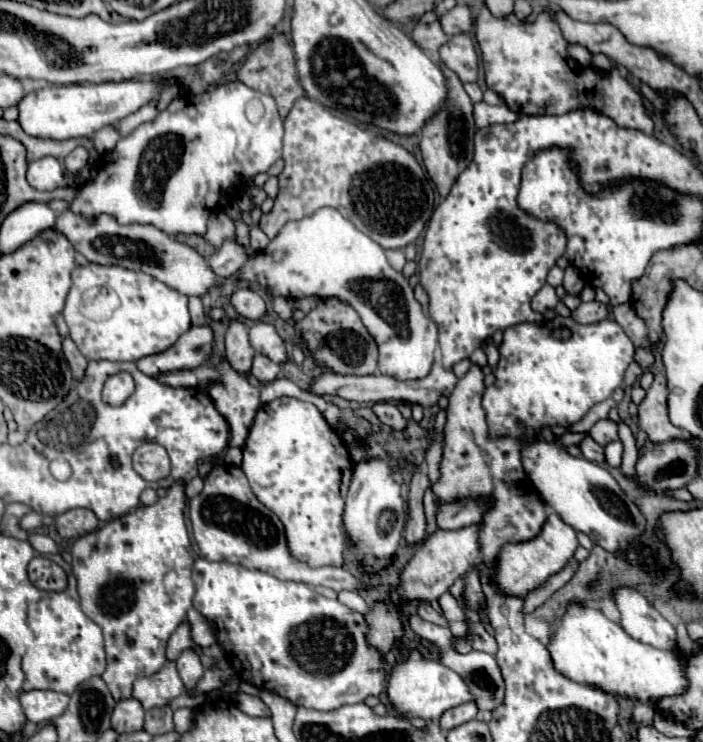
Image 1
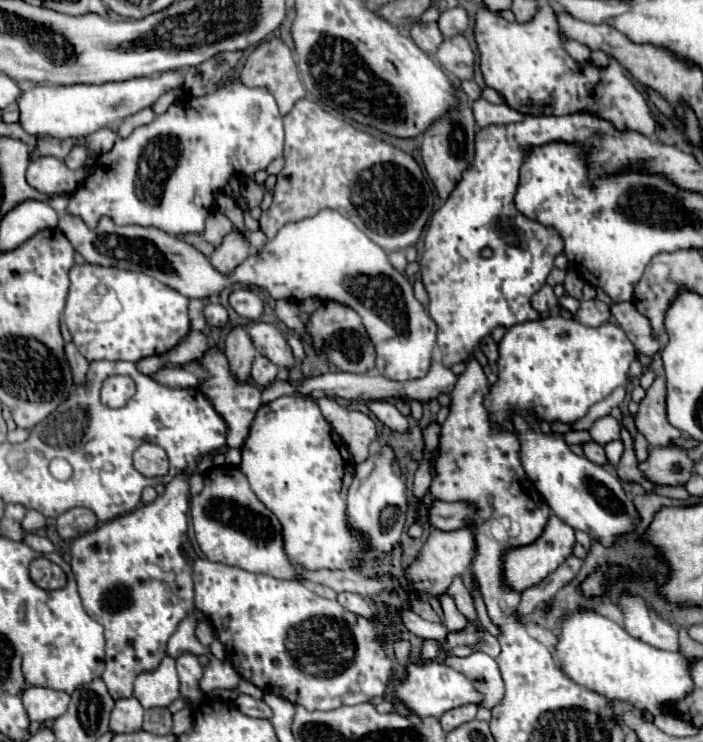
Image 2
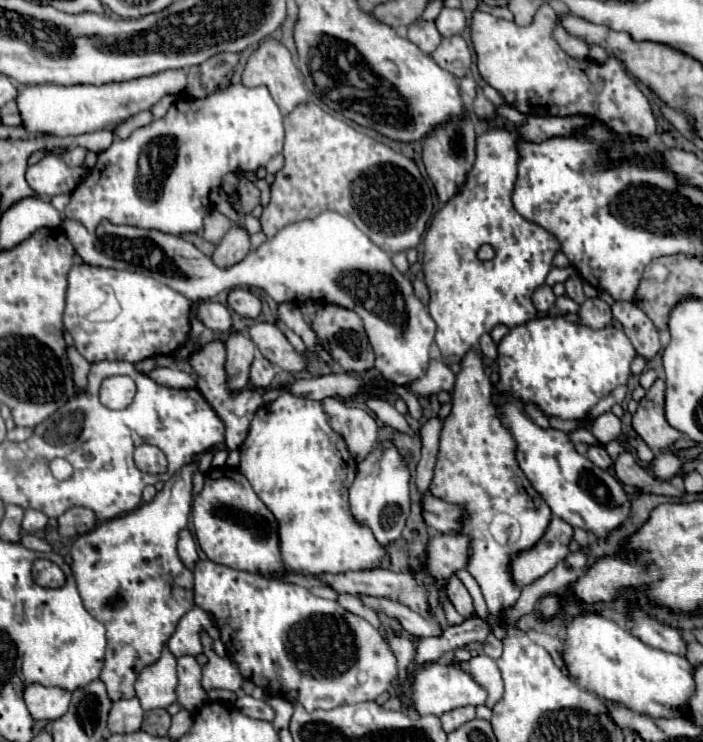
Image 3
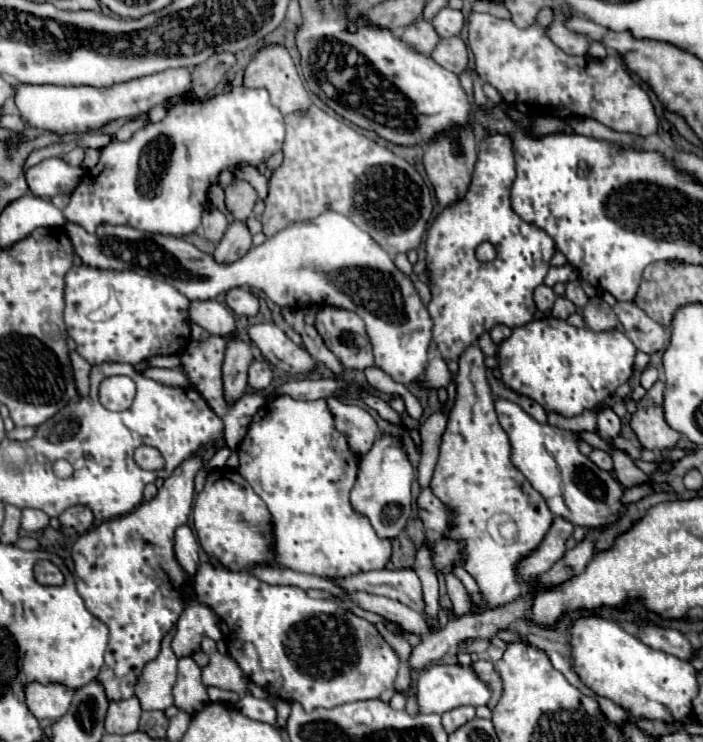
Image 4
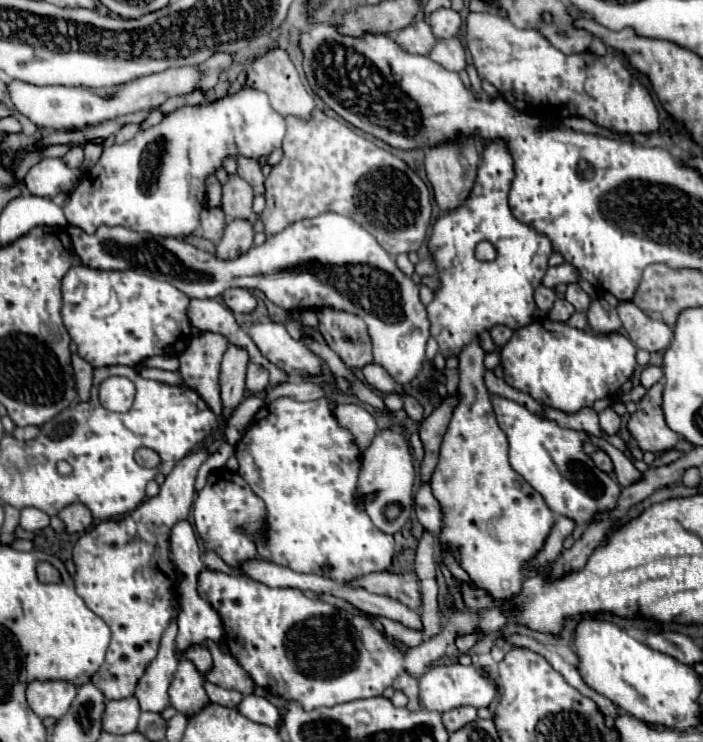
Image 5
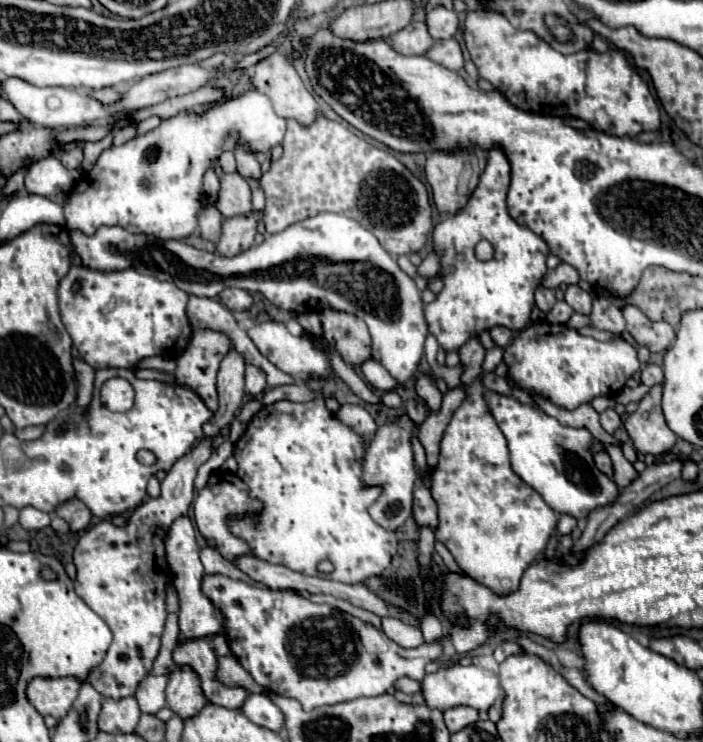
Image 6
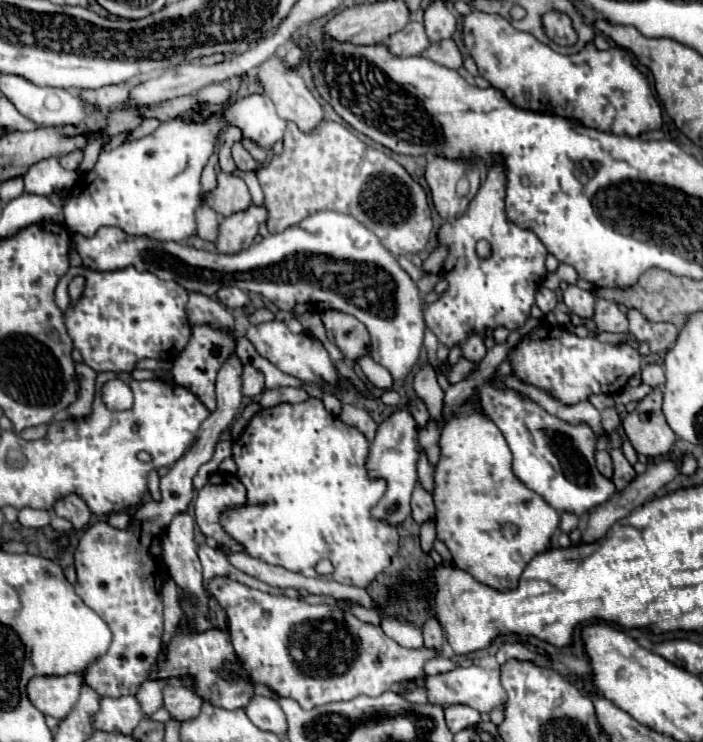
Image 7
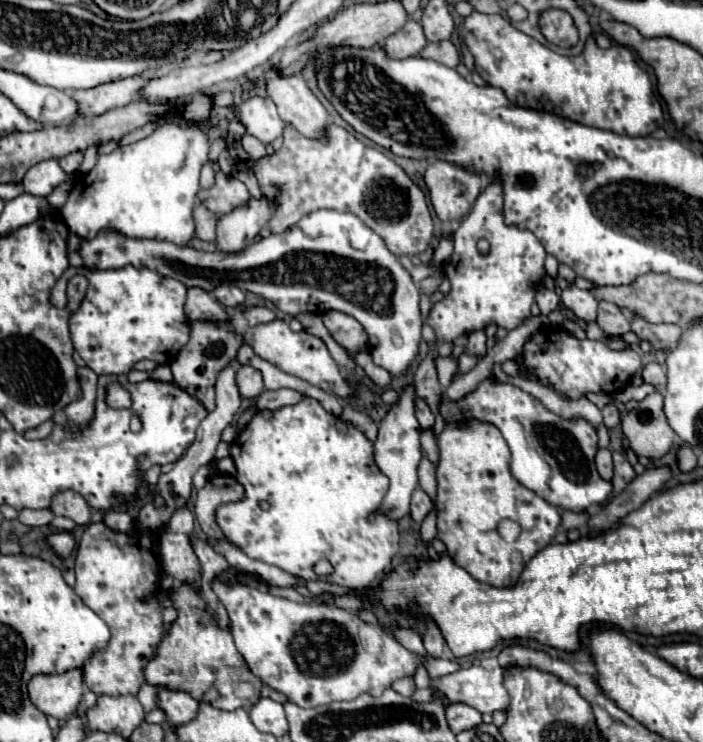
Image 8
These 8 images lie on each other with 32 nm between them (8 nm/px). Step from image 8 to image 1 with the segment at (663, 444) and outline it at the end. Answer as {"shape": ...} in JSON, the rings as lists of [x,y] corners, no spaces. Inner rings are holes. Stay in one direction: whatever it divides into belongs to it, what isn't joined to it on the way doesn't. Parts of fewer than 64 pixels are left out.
{"shape":[[[656,374],[652,386],[646,390],[646,398],[638,406],[638,428],[646,432],[652,444],[682,438],[682,430],[672,426],[666,412],[666,376]]]}

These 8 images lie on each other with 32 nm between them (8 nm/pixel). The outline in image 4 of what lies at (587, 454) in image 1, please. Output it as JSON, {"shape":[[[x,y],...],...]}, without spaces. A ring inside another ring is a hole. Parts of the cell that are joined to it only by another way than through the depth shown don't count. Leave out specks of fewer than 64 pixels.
{"shape":[[[594,450],[594,452],[590,454],[590,460],[592,460],[600,470],[612,472],[612,458],[608,456],[608,452],[604,452],[604,450]]]}

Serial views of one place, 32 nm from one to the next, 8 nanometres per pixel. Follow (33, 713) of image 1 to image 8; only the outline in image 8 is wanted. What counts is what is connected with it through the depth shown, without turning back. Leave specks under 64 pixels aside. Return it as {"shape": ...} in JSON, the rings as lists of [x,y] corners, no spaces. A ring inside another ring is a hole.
{"shape":[[[68,670],[64,674],[38,674],[28,684],[30,700],[46,716],[66,720],[72,716],[84,694],[82,670]]]}

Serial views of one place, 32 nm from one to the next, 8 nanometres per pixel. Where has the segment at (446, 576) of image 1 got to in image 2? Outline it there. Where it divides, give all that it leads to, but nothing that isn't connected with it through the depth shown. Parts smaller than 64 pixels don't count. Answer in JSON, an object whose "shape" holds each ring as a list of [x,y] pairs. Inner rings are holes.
{"shape":[[[470,528],[454,530],[454,532],[432,532],[426,540],[422,552],[418,554],[416,562],[408,566],[406,574],[414,582],[414,588],[420,592],[426,592],[428,596],[440,596],[448,590],[454,576],[460,576],[470,568],[470,562],[474,558],[474,536]]]}

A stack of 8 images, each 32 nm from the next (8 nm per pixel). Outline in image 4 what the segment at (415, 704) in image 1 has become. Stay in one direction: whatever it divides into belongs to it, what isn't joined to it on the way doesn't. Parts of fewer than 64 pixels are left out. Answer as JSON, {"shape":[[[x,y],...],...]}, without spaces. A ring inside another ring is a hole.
{"shape":[[[432,664],[430,668],[424,668],[418,674],[418,704],[420,704],[420,712],[436,712],[436,714],[444,714],[448,710],[454,710],[458,706],[486,706],[492,690],[488,688],[488,684],[484,684],[474,668],[470,666],[462,666],[462,664]]]}

